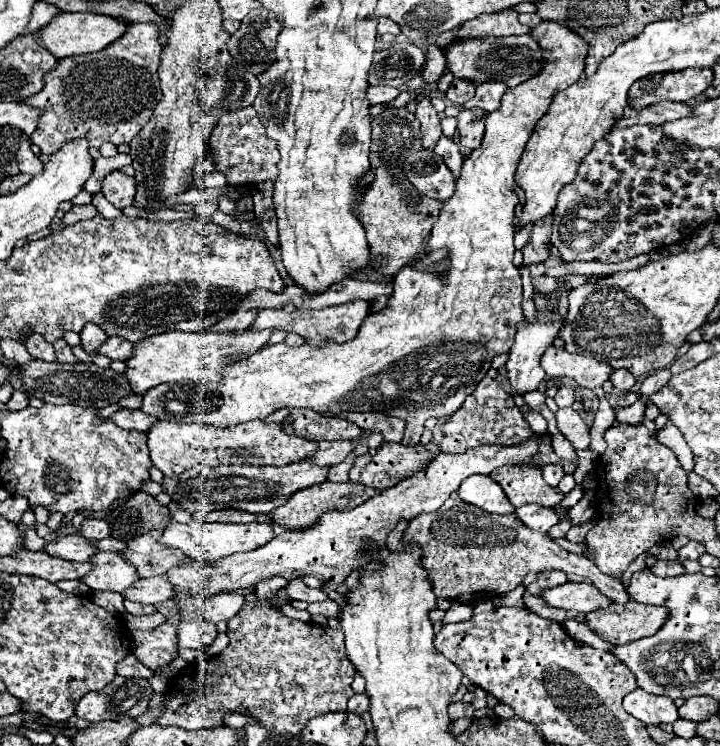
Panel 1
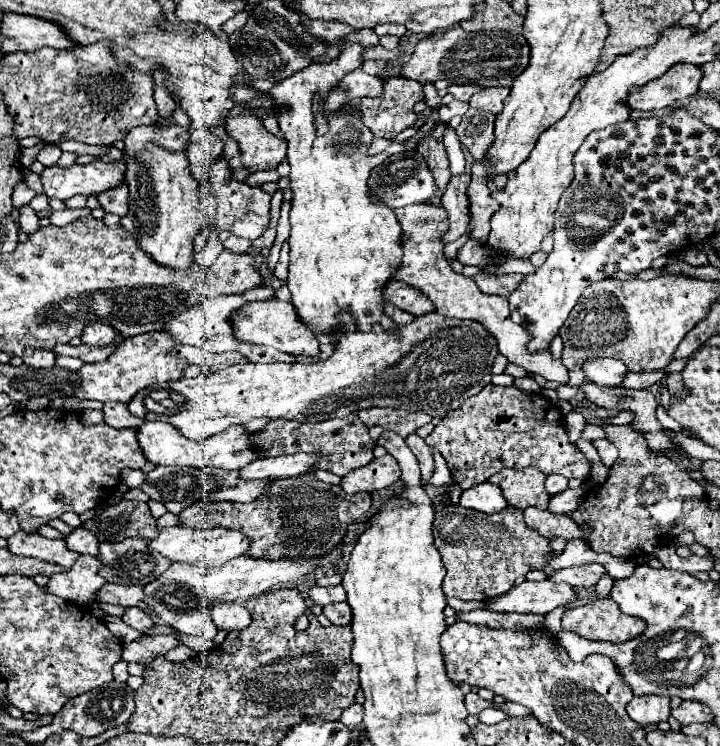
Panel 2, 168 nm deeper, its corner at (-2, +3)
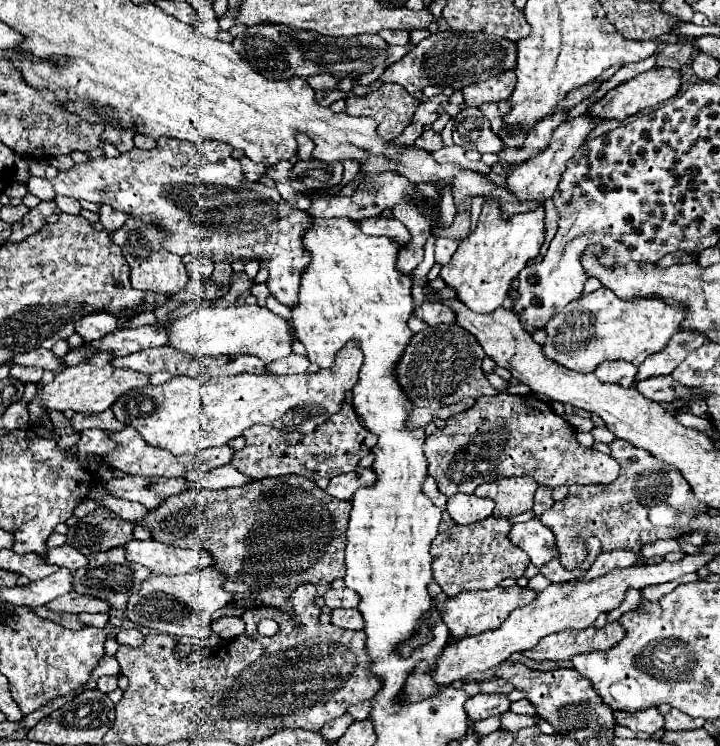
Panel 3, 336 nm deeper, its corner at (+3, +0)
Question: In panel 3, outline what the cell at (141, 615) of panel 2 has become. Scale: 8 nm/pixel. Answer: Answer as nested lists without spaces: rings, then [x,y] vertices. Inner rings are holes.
[[[120,629],[116,635],[116,641],[120,645],[130,645],[130,647],[138,647],[144,641],[144,633],[138,629]]]

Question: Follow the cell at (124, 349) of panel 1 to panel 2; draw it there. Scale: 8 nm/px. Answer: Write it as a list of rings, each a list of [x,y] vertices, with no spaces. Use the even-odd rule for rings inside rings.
[[[115,342],[111,346],[71,346],[71,344],[59,344],[53,348],[55,354],[63,354],[63,356],[75,356],[81,358],[83,362],[103,362],[103,358],[107,358],[107,354],[111,354],[111,350],[115,350]]]

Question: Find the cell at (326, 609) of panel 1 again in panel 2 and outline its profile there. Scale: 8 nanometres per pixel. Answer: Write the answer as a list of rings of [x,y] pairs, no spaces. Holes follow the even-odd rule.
[[[347,602],[327,604],[327,606],[323,606],[323,614],[331,620],[331,624],[347,626],[351,622],[351,608],[347,606]]]

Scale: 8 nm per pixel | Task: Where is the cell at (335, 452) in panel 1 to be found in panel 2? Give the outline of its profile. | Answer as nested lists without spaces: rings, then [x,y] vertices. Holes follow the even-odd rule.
[[[287,454],[287,456],[275,456],[275,458],[263,458],[255,460],[253,464],[245,466],[241,472],[241,478],[245,480],[257,480],[257,478],[291,478],[311,472],[313,464],[319,460],[321,454]]]

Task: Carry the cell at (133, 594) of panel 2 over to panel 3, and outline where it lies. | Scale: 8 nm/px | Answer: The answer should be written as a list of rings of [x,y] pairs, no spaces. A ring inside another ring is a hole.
[[[70,591],[62,597],[56,597],[46,607],[54,613],[76,613],[76,615],[80,615],[80,613],[108,613],[110,611],[108,603],[98,601],[94,597],[74,593],[74,591]]]

